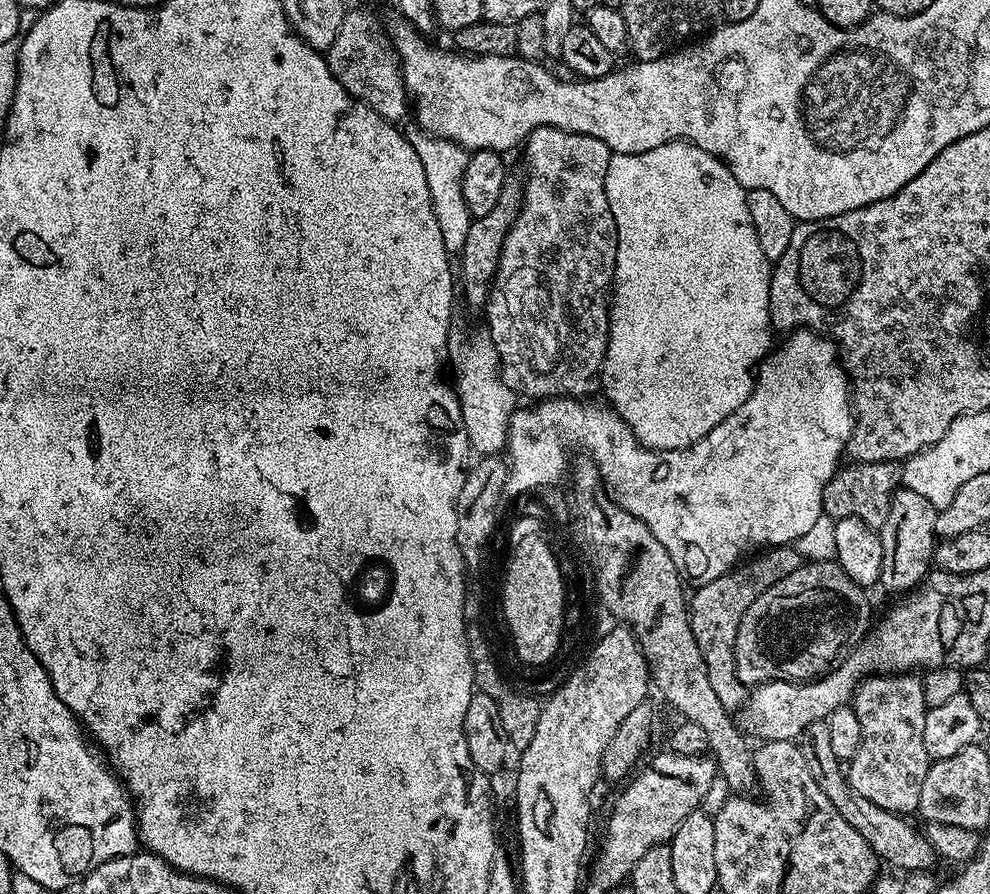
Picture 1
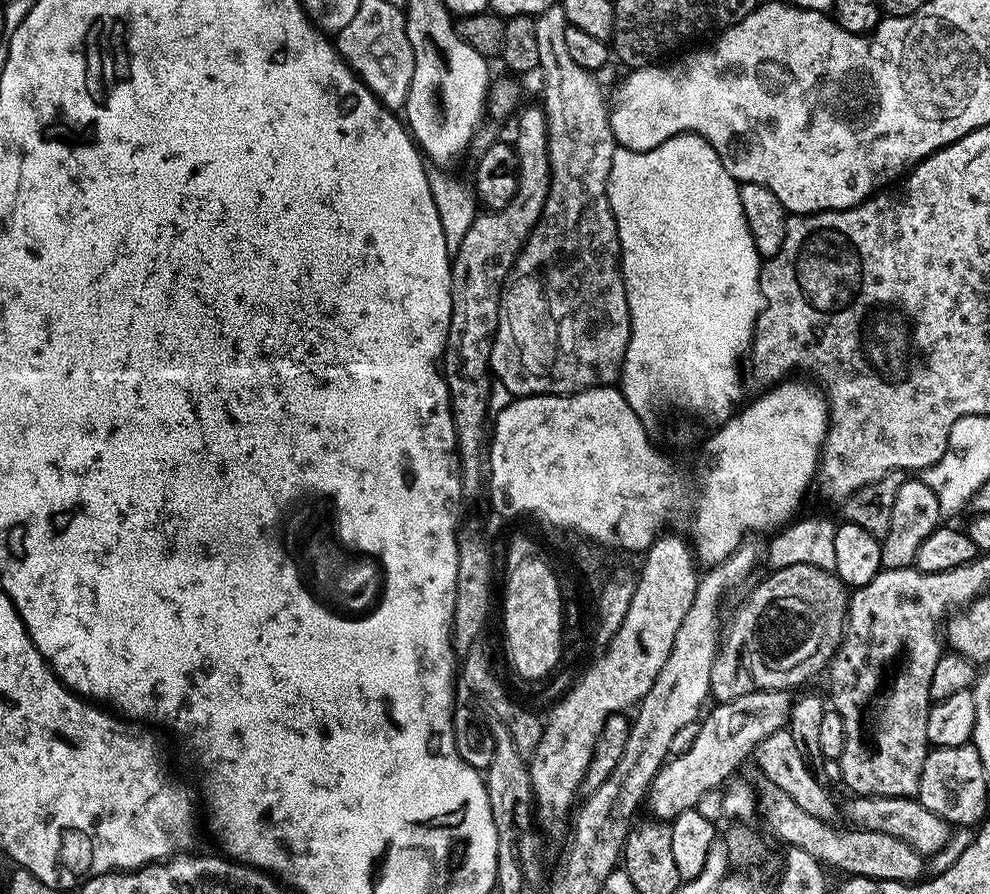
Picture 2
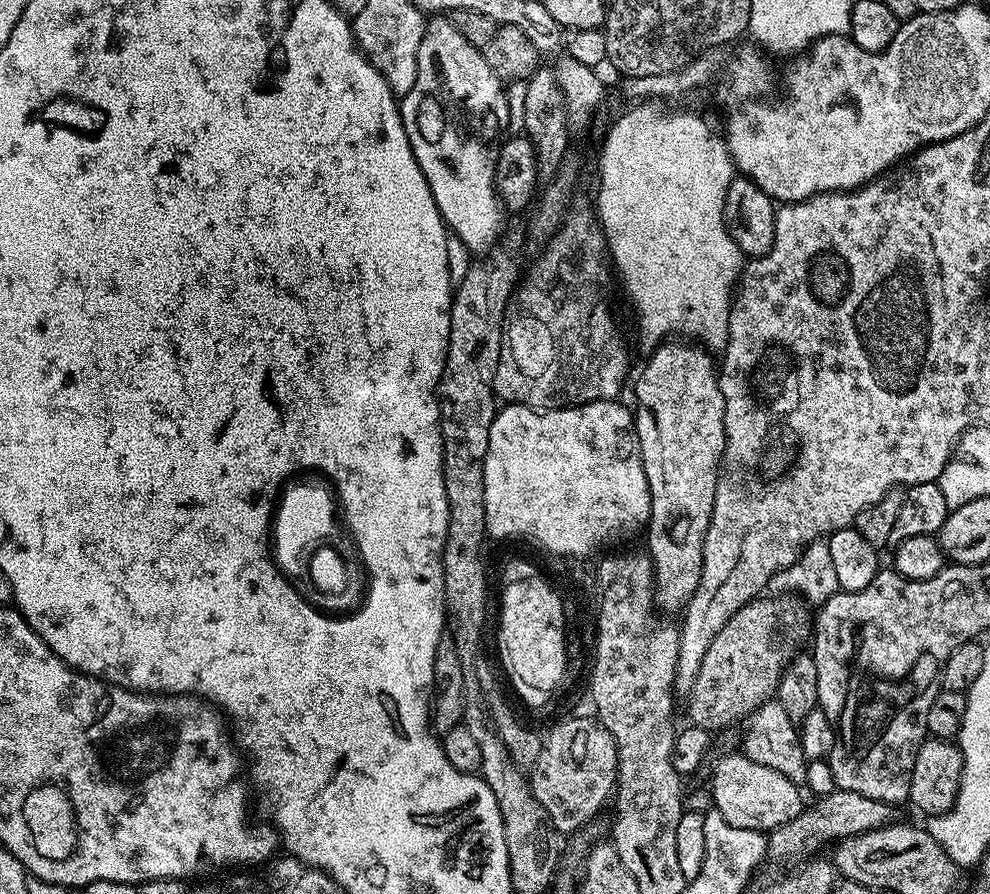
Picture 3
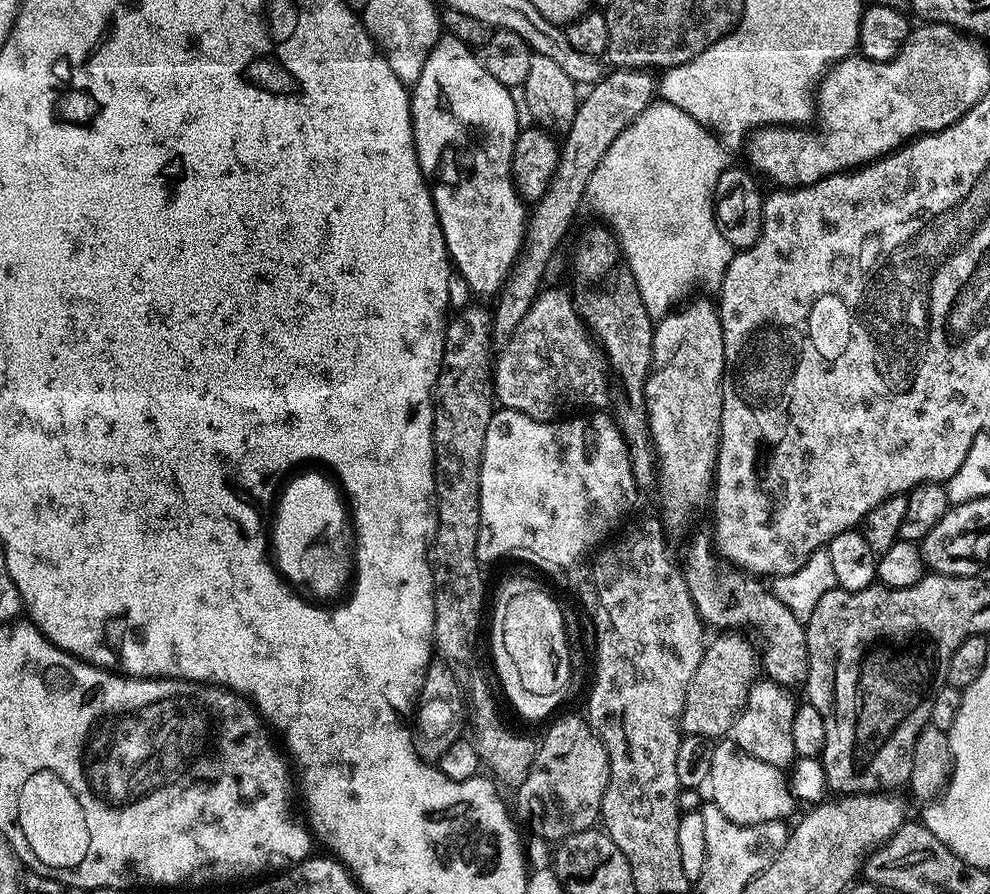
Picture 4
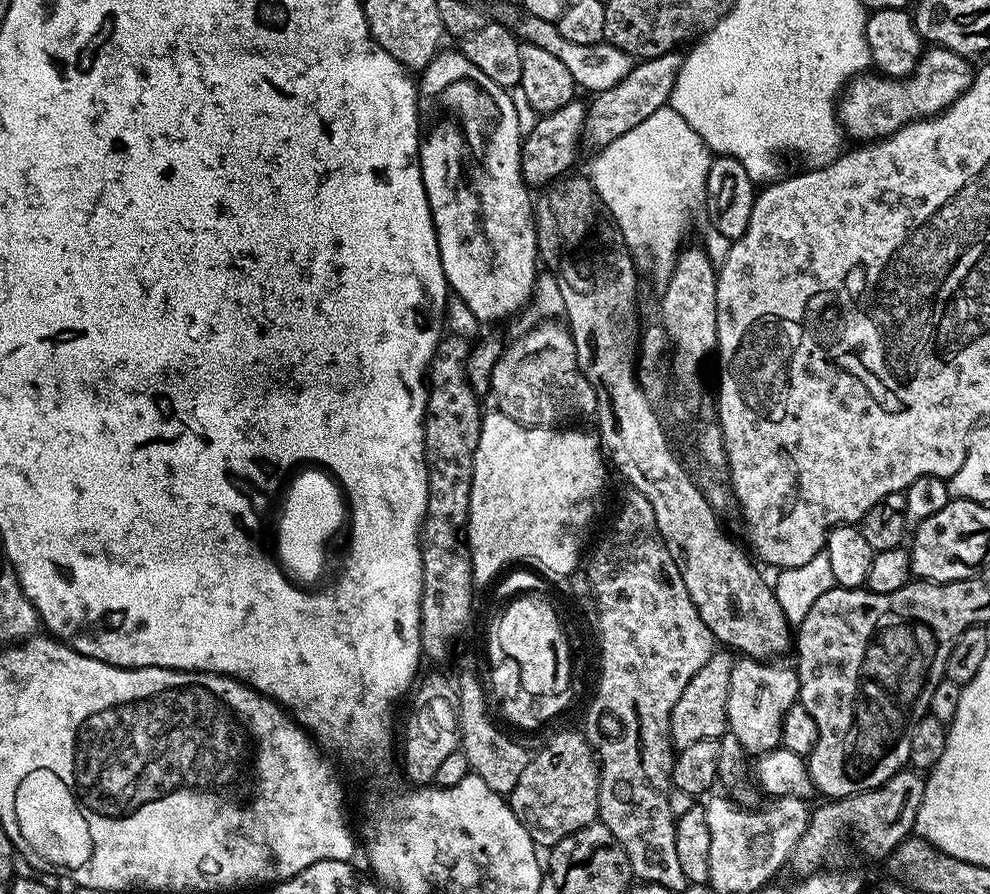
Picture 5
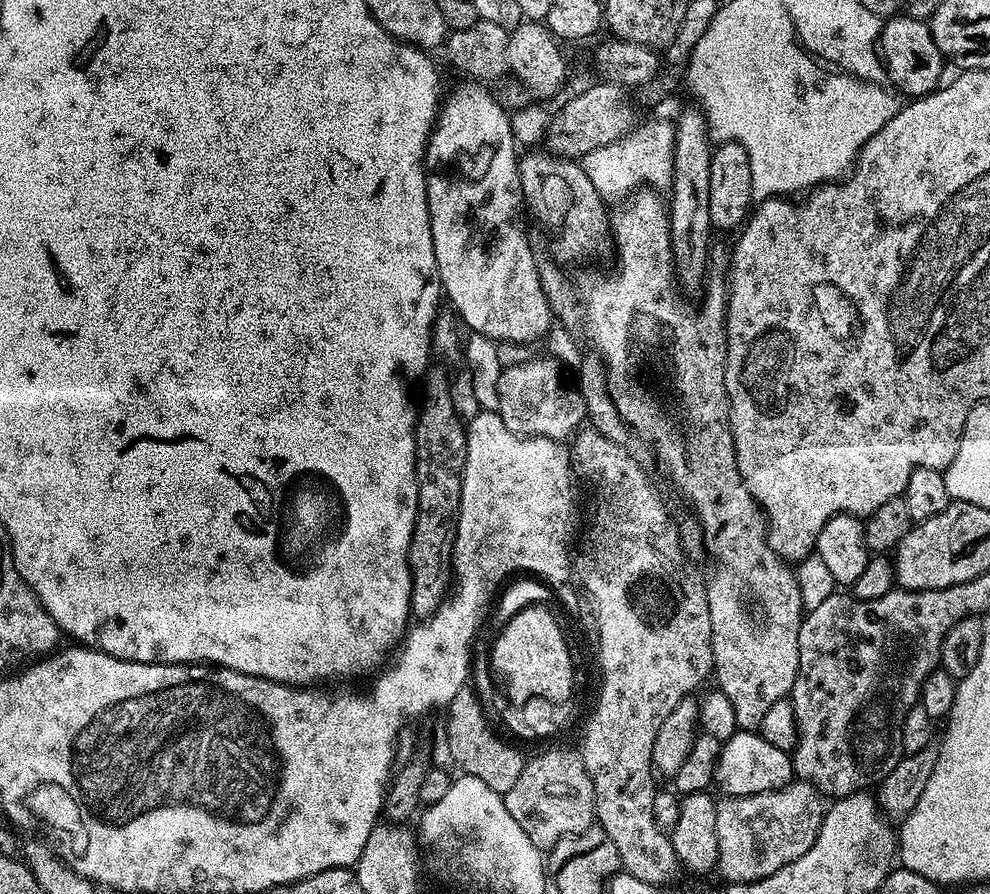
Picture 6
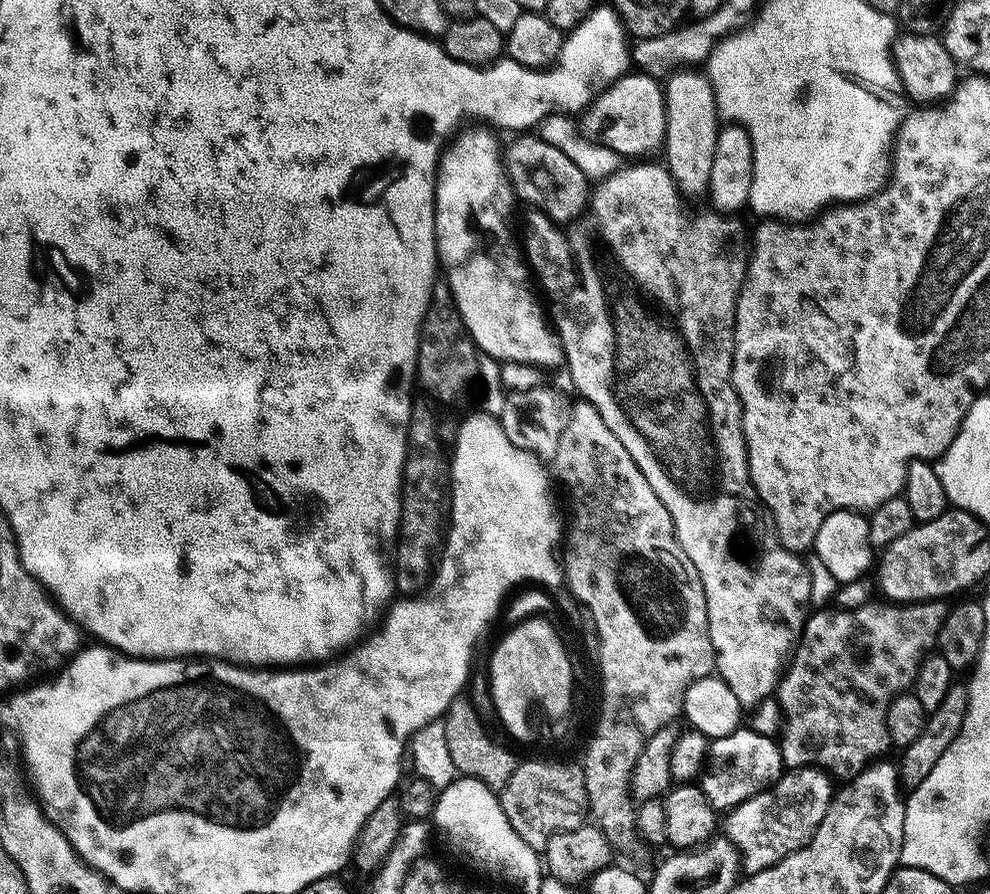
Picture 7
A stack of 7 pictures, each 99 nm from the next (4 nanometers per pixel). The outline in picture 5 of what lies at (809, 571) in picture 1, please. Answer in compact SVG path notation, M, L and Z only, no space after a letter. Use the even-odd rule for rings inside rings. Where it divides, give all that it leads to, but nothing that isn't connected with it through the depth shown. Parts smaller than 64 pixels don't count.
M724 650L713 651L706 666L702 666L702 670L698 670L698 674L690 678L690 686L682 690L682 698L674 702L668 727L668 737L672 740L673 749L679 750L706 738L719 738L728 727L728 691L734 660L720 651Z

